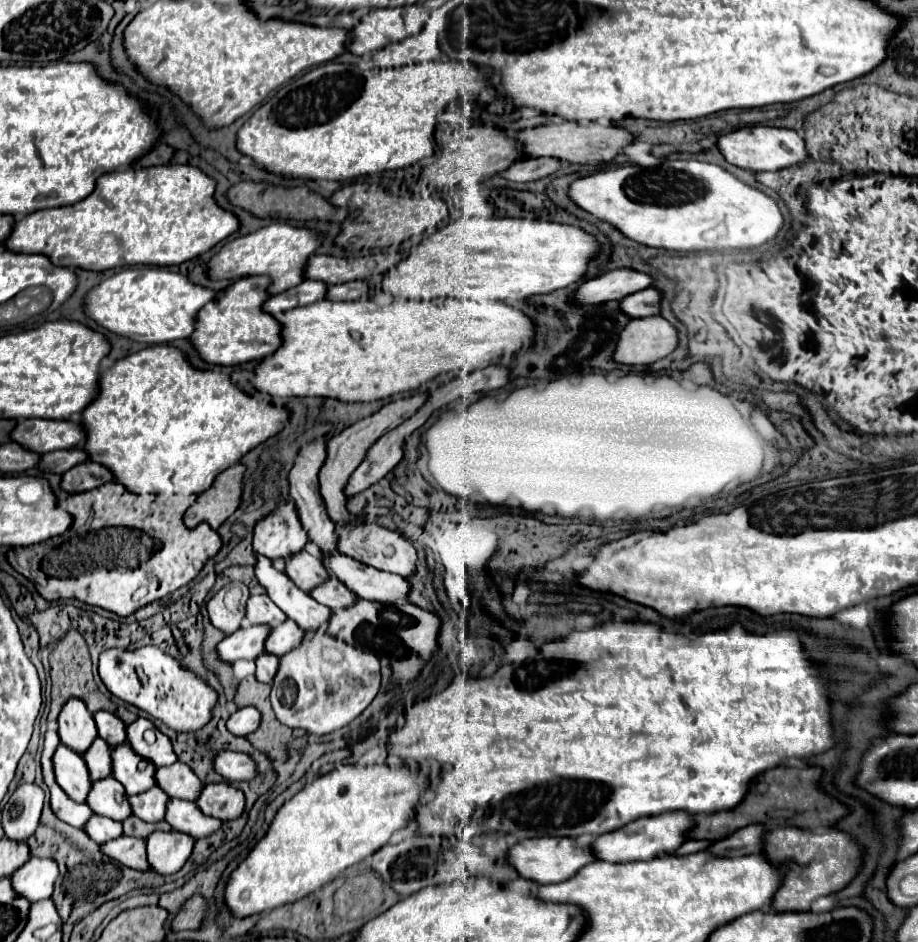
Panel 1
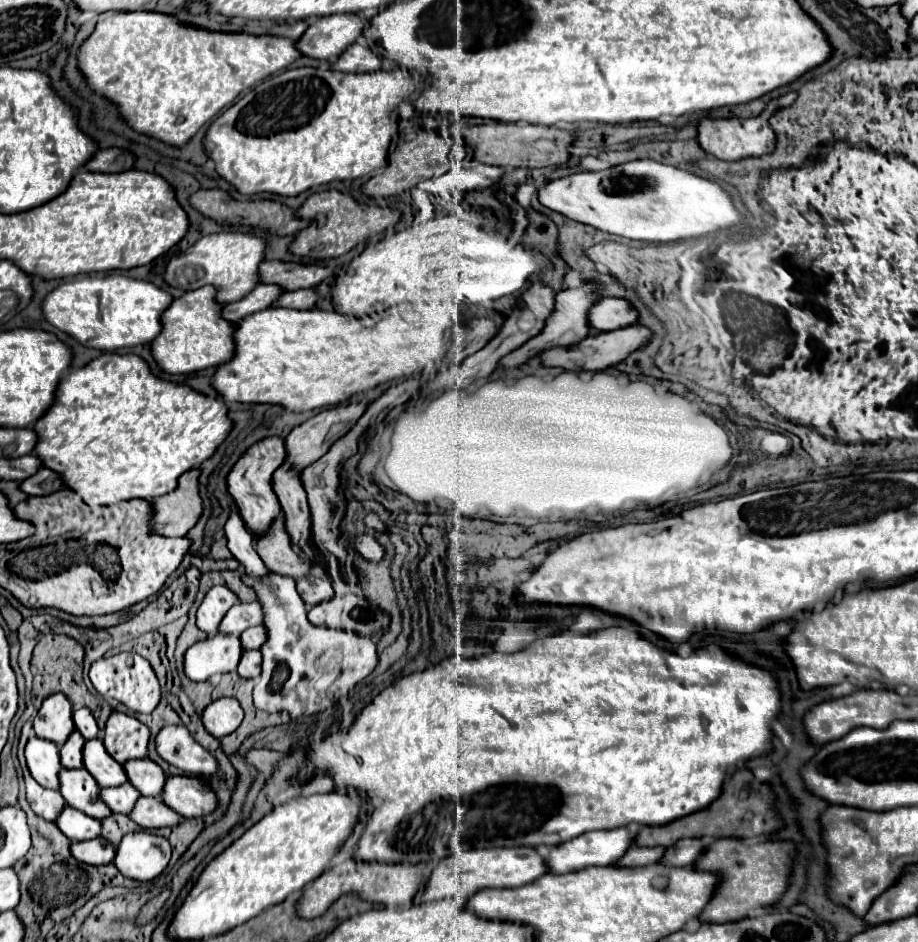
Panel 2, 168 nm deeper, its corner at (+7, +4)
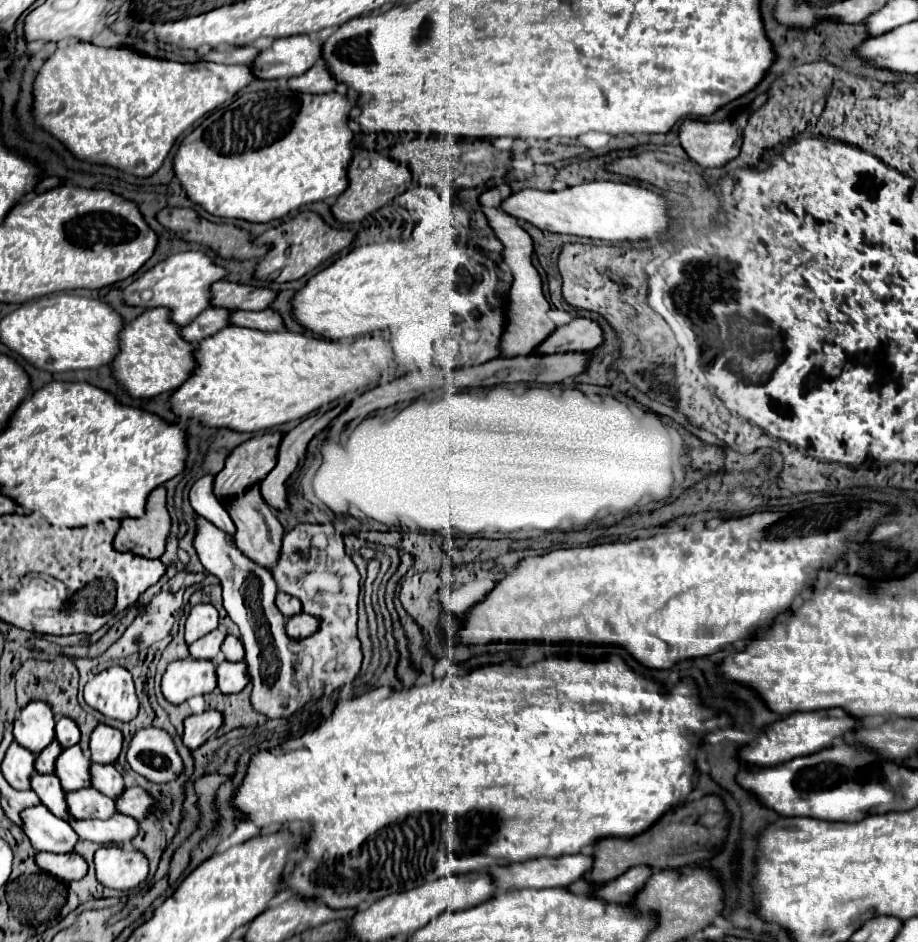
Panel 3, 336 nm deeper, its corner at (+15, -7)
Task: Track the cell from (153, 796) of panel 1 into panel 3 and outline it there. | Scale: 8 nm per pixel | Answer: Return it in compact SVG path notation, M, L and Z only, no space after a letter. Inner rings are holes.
M94 788L68 792L68 808L72 810L72 816L78 820L90 820L90 818L106 820L118 812L116 802Z

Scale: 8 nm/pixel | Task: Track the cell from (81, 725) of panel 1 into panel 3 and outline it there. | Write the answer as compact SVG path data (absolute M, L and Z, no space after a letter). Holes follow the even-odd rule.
M30 702L14 722L14 738L20 746L40 754L54 738L54 714L46 702Z

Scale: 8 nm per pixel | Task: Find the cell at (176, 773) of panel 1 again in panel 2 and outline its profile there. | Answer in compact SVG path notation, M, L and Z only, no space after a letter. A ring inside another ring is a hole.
M132 759L132 761L124 763L122 767L124 767L124 773L128 777L128 783L132 783L132 787L136 787L136 791L140 791L140 795L160 797L166 775L162 773L162 769L154 761Z

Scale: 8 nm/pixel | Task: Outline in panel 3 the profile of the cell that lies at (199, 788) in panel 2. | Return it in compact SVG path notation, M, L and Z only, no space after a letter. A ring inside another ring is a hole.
M132 786L126 788L124 794L120 796L120 800L116 800L116 808L122 814L128 814L136 820L144 820L148 814L152 814L156 810L158 802L140 786Z

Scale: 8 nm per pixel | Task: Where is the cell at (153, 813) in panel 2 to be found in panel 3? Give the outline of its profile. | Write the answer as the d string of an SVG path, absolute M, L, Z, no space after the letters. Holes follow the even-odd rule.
M114 814L108 820L76 820L72 822L72 828L80 834L80 840L92 840L92 842L130 842L140 832L140 822L126 814Z

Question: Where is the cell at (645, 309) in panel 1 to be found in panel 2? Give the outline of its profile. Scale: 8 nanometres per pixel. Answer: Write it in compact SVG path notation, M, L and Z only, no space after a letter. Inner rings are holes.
M600 299L588 311L588 325L596 331L614 331L634 325L636 311L624 299Z

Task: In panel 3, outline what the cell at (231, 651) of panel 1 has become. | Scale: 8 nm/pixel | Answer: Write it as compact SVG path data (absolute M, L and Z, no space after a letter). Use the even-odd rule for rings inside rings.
M176 660L162 676L162 694L172 704L182 704L196 694L214 692L216 686L216 666L212 660Z

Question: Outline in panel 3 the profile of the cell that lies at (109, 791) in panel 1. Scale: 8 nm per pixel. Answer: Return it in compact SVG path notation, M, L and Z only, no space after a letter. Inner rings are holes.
M34 774L32 776L32 790L40 796L42 804L56 814L58 818L66 820L66 822L74 822L76 818L72 818L72 814L68 812L68 804L66 804L66 790L60 784L60 778L56 774Z

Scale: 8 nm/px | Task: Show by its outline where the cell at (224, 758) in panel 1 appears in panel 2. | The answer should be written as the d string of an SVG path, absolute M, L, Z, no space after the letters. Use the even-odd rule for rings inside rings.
M168 725L158 731L156 753L186 775L212 775L218 769L216 757L202 749L184 725Z

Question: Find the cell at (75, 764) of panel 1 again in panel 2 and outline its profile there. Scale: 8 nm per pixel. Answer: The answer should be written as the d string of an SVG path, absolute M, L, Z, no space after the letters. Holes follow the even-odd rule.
M30 735L26 747L26 765L30 775L46 789L58 789L58 771L62 769L60 765L60 755L58 747L54 743L48 743L36 735Z

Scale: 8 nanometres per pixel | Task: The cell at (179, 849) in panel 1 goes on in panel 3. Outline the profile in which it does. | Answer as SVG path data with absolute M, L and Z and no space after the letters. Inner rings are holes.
M104 846L94 856L96 878L114 890L136 888L148 876L148 858L138 850Z

